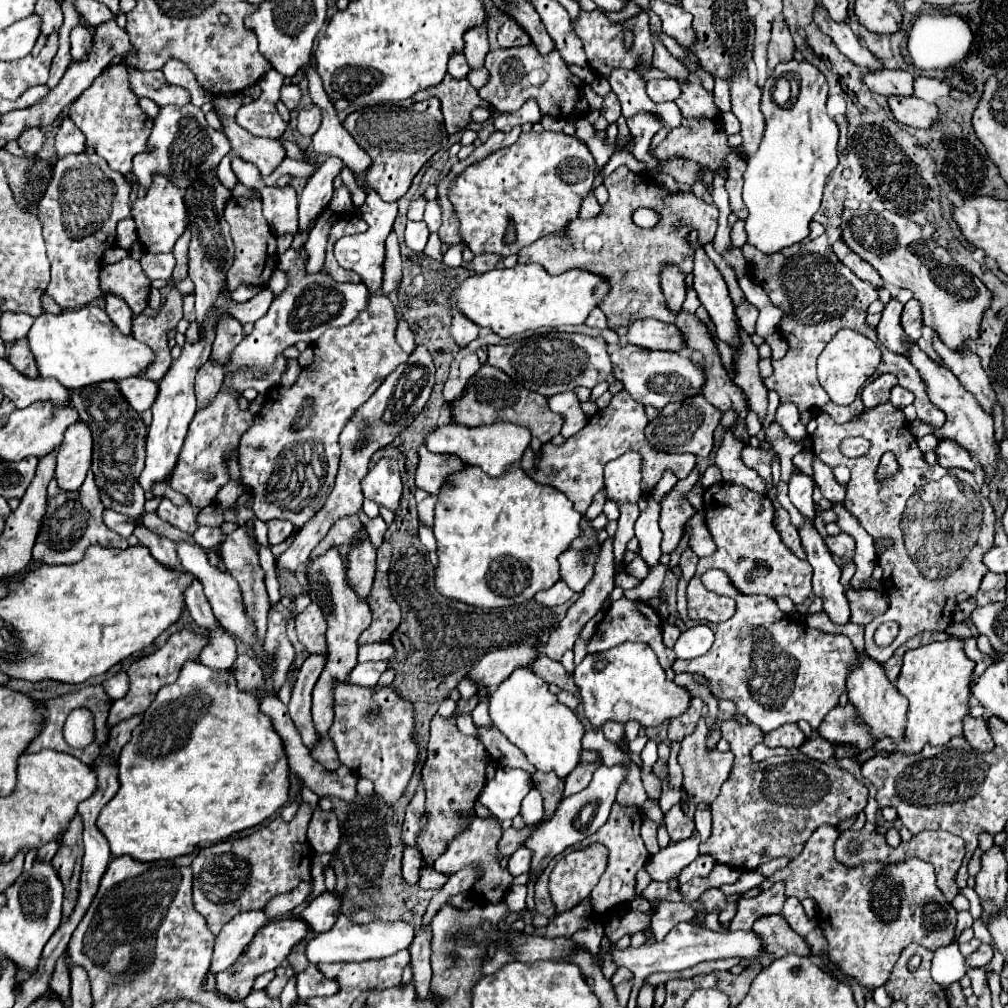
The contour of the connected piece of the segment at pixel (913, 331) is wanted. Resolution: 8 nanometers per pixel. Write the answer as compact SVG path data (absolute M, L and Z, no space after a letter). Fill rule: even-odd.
M910 299L904 305L904 311L902 311L902 327L904 327L906 335L912 341L918 341L920 339L920 331L922 331L922 311L920 311L920 303L916 299Z

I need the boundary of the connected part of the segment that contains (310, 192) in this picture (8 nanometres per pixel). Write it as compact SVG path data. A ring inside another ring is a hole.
M328 157L322 167L308 179L300 201L298 201L298 231L304 233L310 229L312 221L328 207L334 187L332 181L340 173L342 161L336 157Z

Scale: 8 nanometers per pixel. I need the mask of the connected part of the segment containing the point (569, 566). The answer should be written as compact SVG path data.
M584 519L584 535L578 541L574 541L570 551L566 551L562 555L562 561L560 561L562 579L566 581L566 585L570 585L578 593L590 583L590 579L594 575L594 571L592 571L594 559L600 551L596 541L598 541L596 531L592 531L590 521Z

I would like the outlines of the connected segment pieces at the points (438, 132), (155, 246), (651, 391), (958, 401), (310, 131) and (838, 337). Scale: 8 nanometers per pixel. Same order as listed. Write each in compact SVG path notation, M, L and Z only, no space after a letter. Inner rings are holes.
M428 97L414 105L378 105L358 109L344 119L344 129L372 159L366 175L356 177L356 183L360 187L368 185L384 201L398 201L410 189L410 183L422 165L448 143L440 101L436 97Z
M154 175L152 185L144 193L144 197L138 197L132 207L132 219L138 225L138 243L150 251L150 253L162 253L162 251L172 251L176 239L184 233L188 225L188 213L182 201L182 191L164 175Z
M624 345L610 355L610 361L614 377L624 385L630 397L642 405L654 405L656 409L662 409L668 403L678 403L682 397L692 397L694 393L700 393L702 387L702 369L680 353Z
M916 343L910 345L910 353L908 359L912 361L912 365L920 371L922 379L928 385L928 397L930 401L942 409L946 413L946 423L940 427L938 434L946 439L954 439L958 441L964 449L968 449L970 453L974 453L978 457L978 463L984 467L986 475L992 477L996 471L996 443L994 443L994 427L992 427L992 415L988 415L978 401L972 397L970 391L966 391L960 381L956 381L956 377L946 369L940 367L938 363L934 363L924 351L920 351L920 347Z
M304 105L298 113L298 133L312 137L318 131L320 121L322 121L322 115L318 113L318 107L316 105Z
M842 329L834 335L834 339L826 345L822 355L818 357L818 379L820 385L826 389L828 397L836 405L850 405L856 399L860 387L866 383L866 379L874 375L878 363L880 363L880 349L874 341L850 329Z

